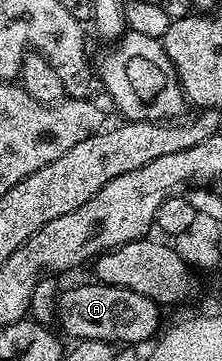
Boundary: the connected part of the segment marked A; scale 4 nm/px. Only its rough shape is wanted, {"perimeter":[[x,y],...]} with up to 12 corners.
{"perimeter":[[98,281],[60,294],[64,336],[150,344],[160,304]]}

